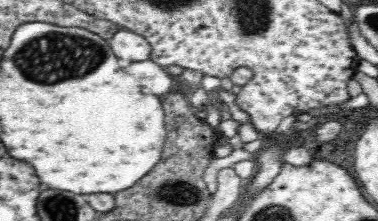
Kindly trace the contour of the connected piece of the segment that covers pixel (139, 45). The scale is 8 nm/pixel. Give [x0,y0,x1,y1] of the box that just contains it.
[108,28,152,64]

